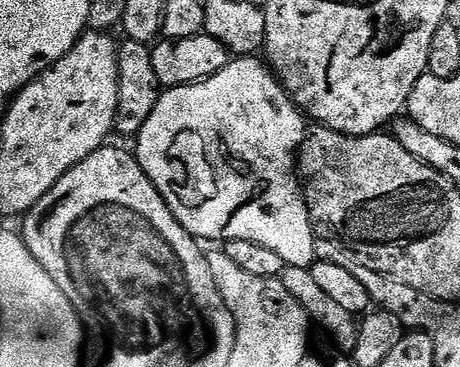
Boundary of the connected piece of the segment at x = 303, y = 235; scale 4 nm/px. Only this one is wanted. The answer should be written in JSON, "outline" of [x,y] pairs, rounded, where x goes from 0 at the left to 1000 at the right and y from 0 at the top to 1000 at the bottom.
{"outline":[[[541,147],[517,150],[524,155],[502,166],[500,174],[483,172],[478,177],[483,185],[474,196],[457,193],[452,199],[457,207],[448,218],[428,218],[422,229],[393,229],[387,240],[363,243],[359,253],[352,248],[335,270],[320,313],[304,330],[309,332],[307,362],[298,371],[293,422],[307,439],[307,458],[324,477],[324,490],[350,520],[350,537],[367,559],[376,586],[404,621],[413,627],[457,621],[459,629],[472,632],[478,621],[498,621],[504,610],[517,610],[543,643],[539,649],[543,657],[557,659],[572,676],[585,676],[593,687],[630,692],[628,687],[646,687],[652,676],[667,673],[678,659],[680,629],[685,629],[672,594],[672,575],[663,561],[663,537],[654,520],[648,471],[641,466],[641,406],[648,401],[650,362],[657,357],[659,305],[639,283],[637,264],[611,237],[611,223],[600,204],[570,166],[567,177],[554,155],[533,150]]]}

